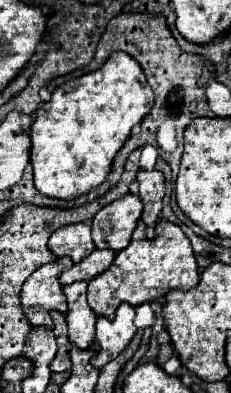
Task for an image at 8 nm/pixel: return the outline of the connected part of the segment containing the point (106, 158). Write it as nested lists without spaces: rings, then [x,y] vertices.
[[[126,52],[112,54],[100,70],[70,80],[70,90],[56,88],[50,102],[36,110],[30,128],[30,162],[38,192],[50,198],[74,200],[100,186],[132,128],[152,106],[154,92],[138,62]]]

